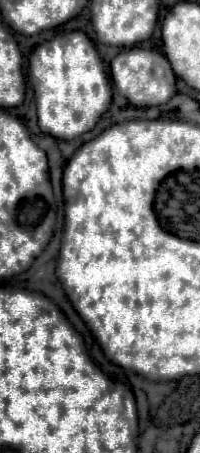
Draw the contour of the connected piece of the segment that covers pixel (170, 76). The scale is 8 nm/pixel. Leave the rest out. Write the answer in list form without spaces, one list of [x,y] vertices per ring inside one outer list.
[[[131,48],[119,52],[111,60],[111,78],[121,96],[125,96],[133,106],[161,106],[175,94],[175,74],[169,66],[169,60],[157,52],[147,48]]]

